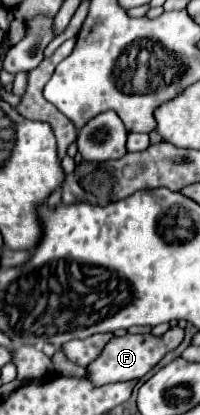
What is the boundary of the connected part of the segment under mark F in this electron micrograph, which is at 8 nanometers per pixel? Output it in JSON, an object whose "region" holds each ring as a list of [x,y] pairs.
{"region":[[[170,327],[162,337],[154,337],[154,335],[124,335],[124,337],[112,337],[106,343],[106,349],[102,349],[102,353],[86,367],[86,377],[90,383],[102,387],[102,385],[110,385],[110,383],[118,383],[118,381],[128,381],[128,379],[140,379],[144,377],[168,351],[176,349],[184,339],[184,329]]]}

